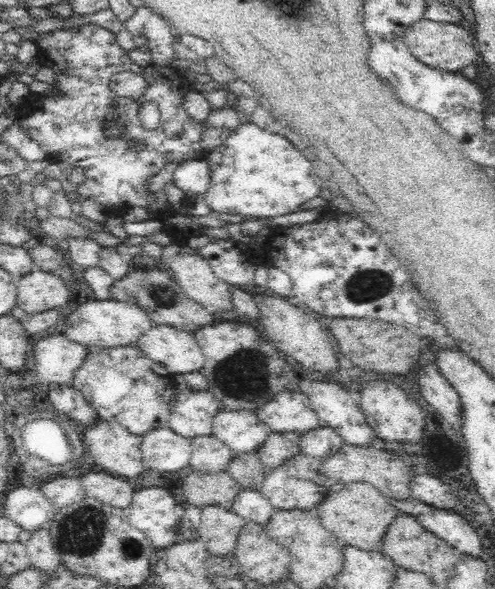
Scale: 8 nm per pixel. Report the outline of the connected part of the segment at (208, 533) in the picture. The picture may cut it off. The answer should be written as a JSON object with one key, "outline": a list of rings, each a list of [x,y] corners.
{"outline":[[[216,505],[201,508],[198,535],[212,556],[228,556],[235,551],[236,541],[247,520]]]}

